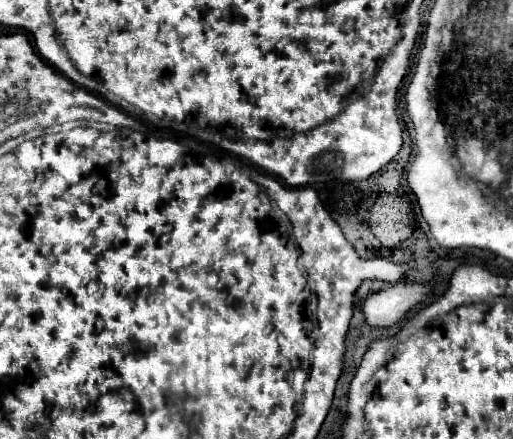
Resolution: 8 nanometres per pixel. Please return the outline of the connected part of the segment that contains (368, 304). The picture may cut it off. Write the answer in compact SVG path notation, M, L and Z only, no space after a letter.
M399 282L385 290L371 294L363 302L363 314L367 324L373 328L389 328L397 324L415 304L423 302L431 294L431 288L425 284Z

